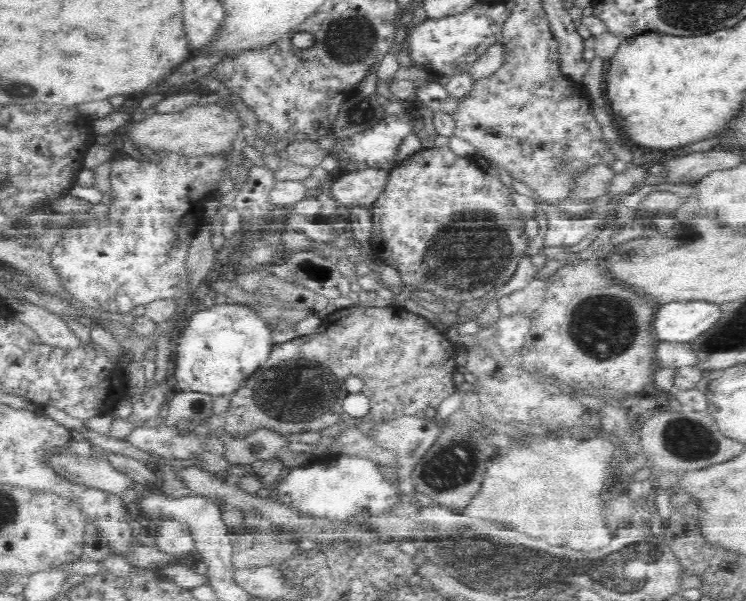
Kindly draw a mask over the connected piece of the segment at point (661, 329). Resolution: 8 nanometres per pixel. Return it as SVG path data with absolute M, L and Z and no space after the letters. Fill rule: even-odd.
M680 300L658 310L654 329L662 341L692 343L724 315L722 304L708 300Z

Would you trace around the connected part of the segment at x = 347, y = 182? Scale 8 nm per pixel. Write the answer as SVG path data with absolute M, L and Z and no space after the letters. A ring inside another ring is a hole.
M384 167L337 170L330 181L328 193L347 206L358 204L371 207L382 192L388 173L389 170Z

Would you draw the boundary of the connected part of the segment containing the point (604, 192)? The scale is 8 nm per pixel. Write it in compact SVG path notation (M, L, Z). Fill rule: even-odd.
M596 165L586 170L574 190L574 197L584 199L609 199L610 186L616 180L616 170L608 165Z

